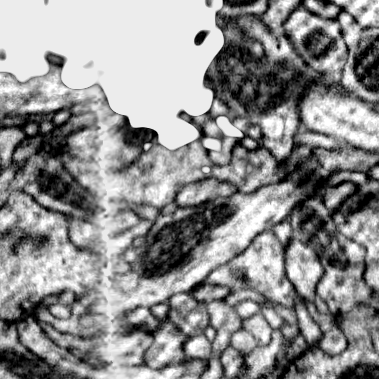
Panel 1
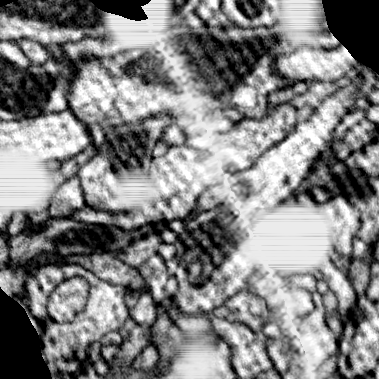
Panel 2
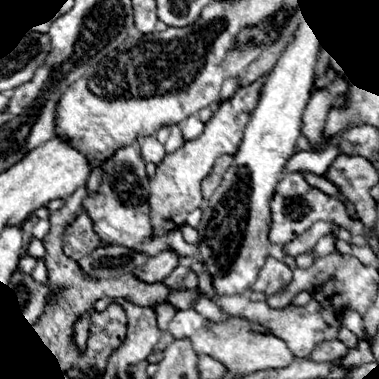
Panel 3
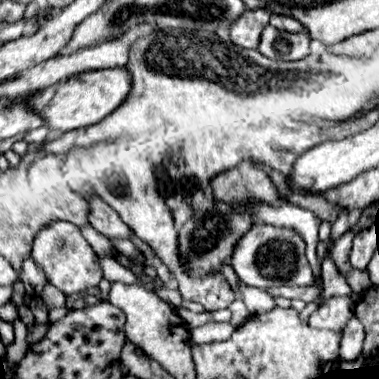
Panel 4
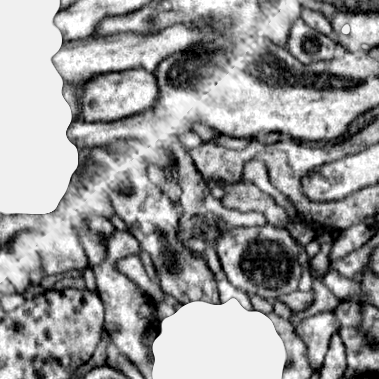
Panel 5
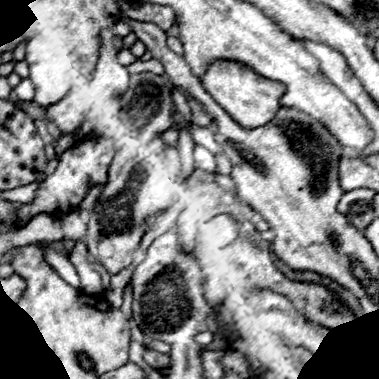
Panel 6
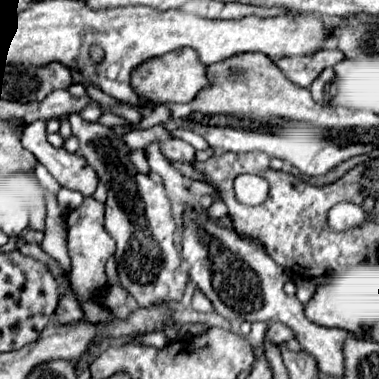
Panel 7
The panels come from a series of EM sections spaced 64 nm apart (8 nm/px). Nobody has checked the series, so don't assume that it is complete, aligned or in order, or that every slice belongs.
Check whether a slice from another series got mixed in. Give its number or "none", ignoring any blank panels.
none

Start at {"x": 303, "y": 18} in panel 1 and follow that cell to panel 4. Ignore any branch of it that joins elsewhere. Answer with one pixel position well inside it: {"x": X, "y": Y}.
{"x": 283, "y": 47}

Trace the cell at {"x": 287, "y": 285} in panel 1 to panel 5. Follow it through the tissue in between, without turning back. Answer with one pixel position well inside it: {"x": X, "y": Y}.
{"x": 262, "y": 260}

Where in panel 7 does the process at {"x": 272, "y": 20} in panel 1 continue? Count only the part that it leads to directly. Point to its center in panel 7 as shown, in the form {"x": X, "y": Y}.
{"x": 303, "y": 70}

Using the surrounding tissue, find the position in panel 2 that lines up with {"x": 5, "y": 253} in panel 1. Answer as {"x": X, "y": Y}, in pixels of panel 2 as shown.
{"x": 49, "y": 313}

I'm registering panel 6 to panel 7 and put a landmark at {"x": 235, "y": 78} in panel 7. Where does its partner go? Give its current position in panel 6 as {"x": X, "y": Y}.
{"x": 297, "y": 142}

